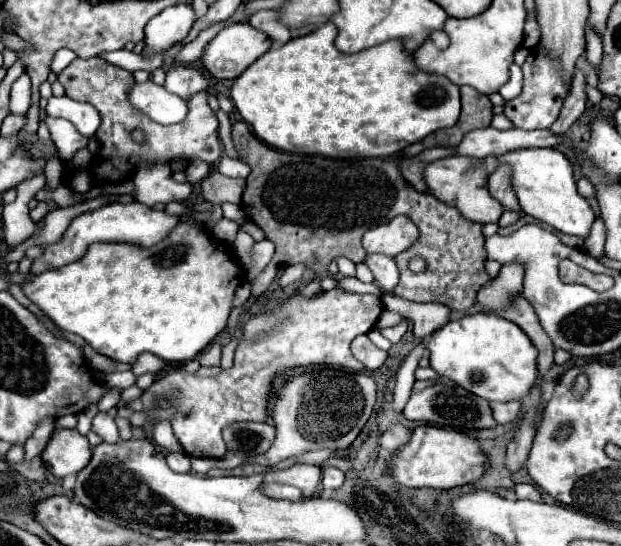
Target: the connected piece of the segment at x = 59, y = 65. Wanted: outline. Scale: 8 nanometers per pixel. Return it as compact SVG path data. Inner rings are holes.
M63 48L58 50L53 58L51 70L54 73L59 74L75 57L75 54L70 49Z

